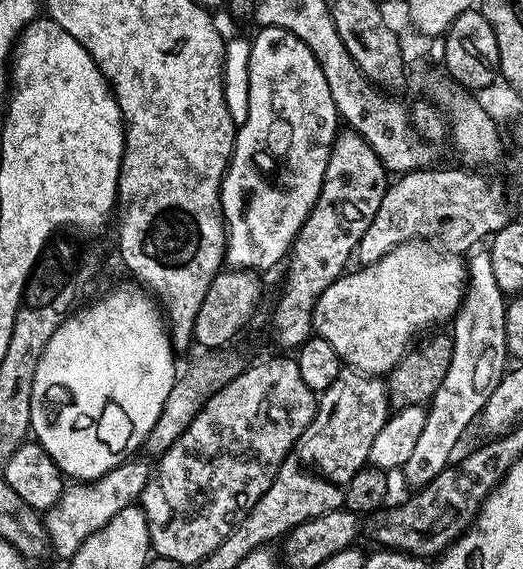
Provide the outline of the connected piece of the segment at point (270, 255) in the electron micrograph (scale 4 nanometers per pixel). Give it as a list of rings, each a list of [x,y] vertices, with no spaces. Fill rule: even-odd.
[[[265,25],[257,28],[255,31],[257,32],[256,37],[253,36],[251,38],[252,50],[250,51],[250,63],[248,64],[248,74],[250,75],[250,111],[246,115],[246,119],[237,128],[236,145],[232,149],[232,160],[228,163],[228,169],[224,173],[224,181],[220,185],[220,209],[224,213],[224,224],[228,234],[226,261],[231,268],[245,269],[248,271],[272,269],[280,260],[281,264],[289,256],[292,244],[302,227],[302,223],[306,223],[306,219],[310,215],[310,211],[322,191],[322,183],[326,175],[326,163],[330,159],[332,146],[292,145],[292,133],[338,132],[338,114],[334,107],[334,95],[330,95],[330,87],[326,83],[326,75],[322,75],[322,67],[318,63],[318,59],[314,59],[310,47],[306,47],[306,43],[302,43],[302,39],[298,39],[298,35],[294,35],[282,27]],[[252,253],[256,253],[256,257],[260,257],[260,261],[252,261]]]

